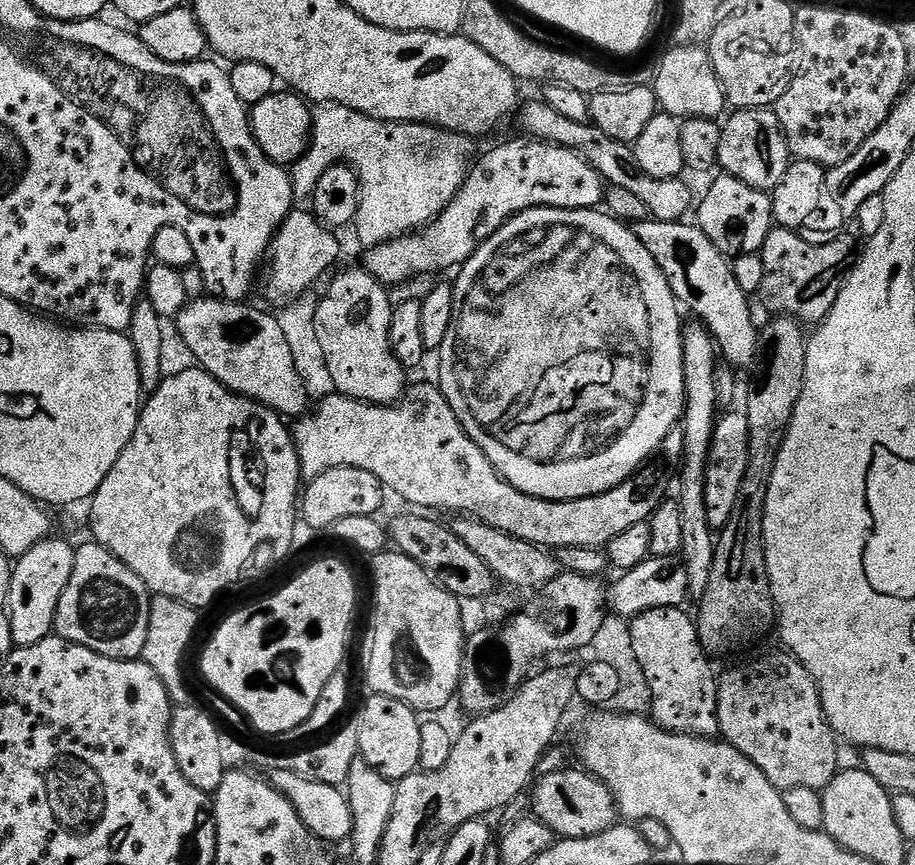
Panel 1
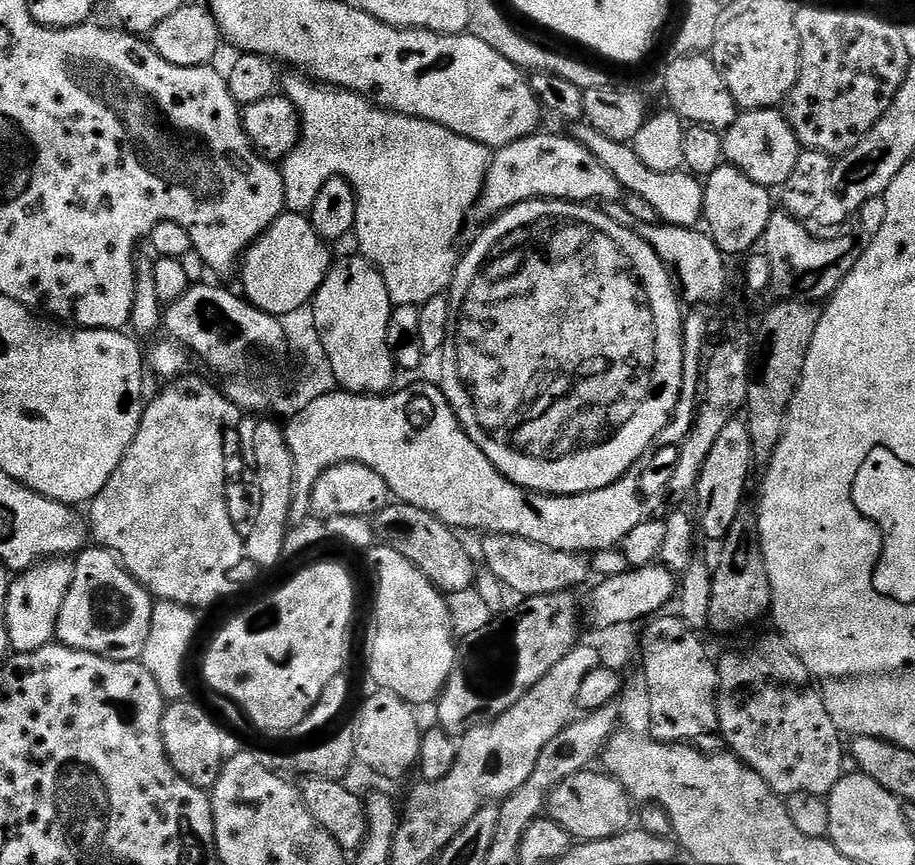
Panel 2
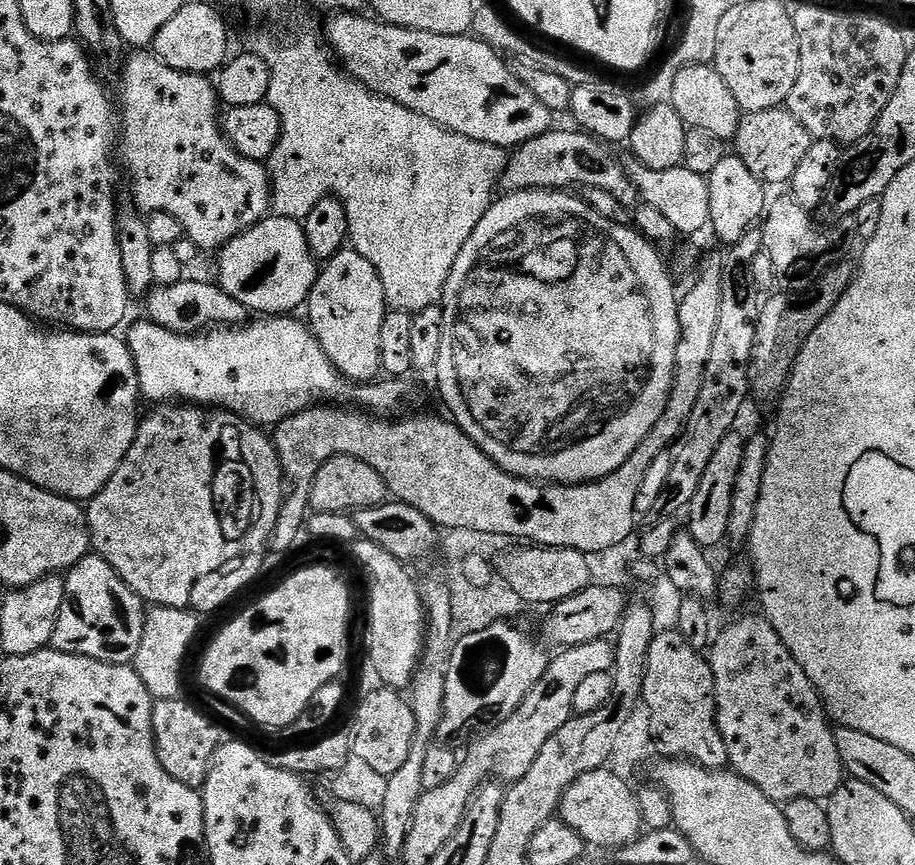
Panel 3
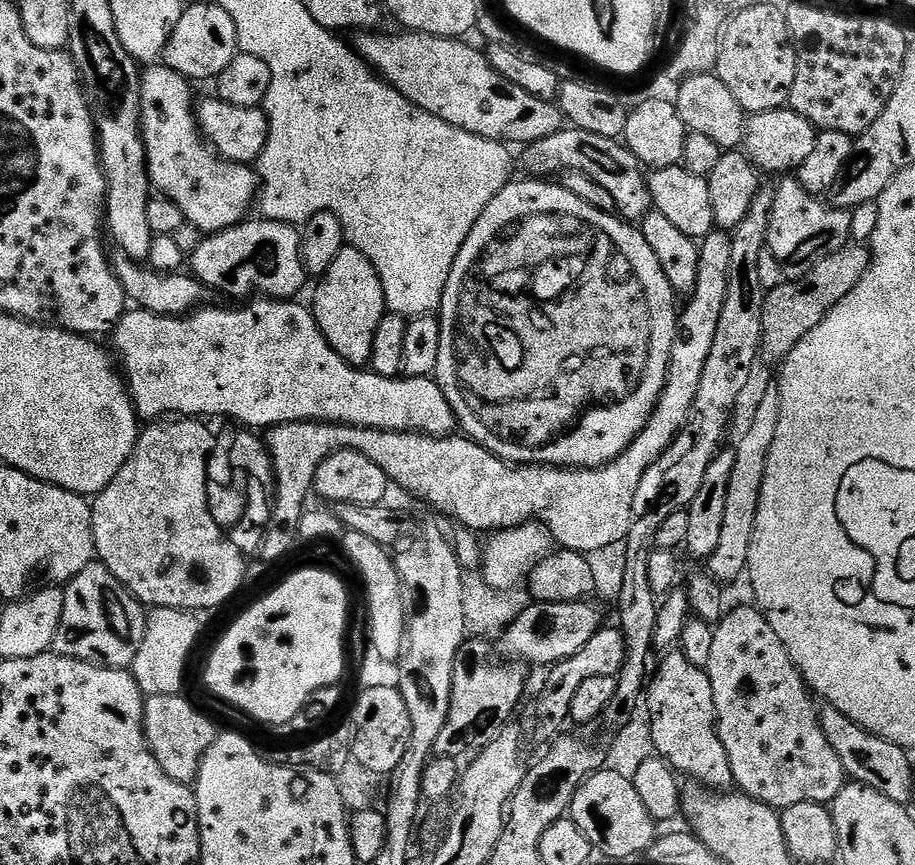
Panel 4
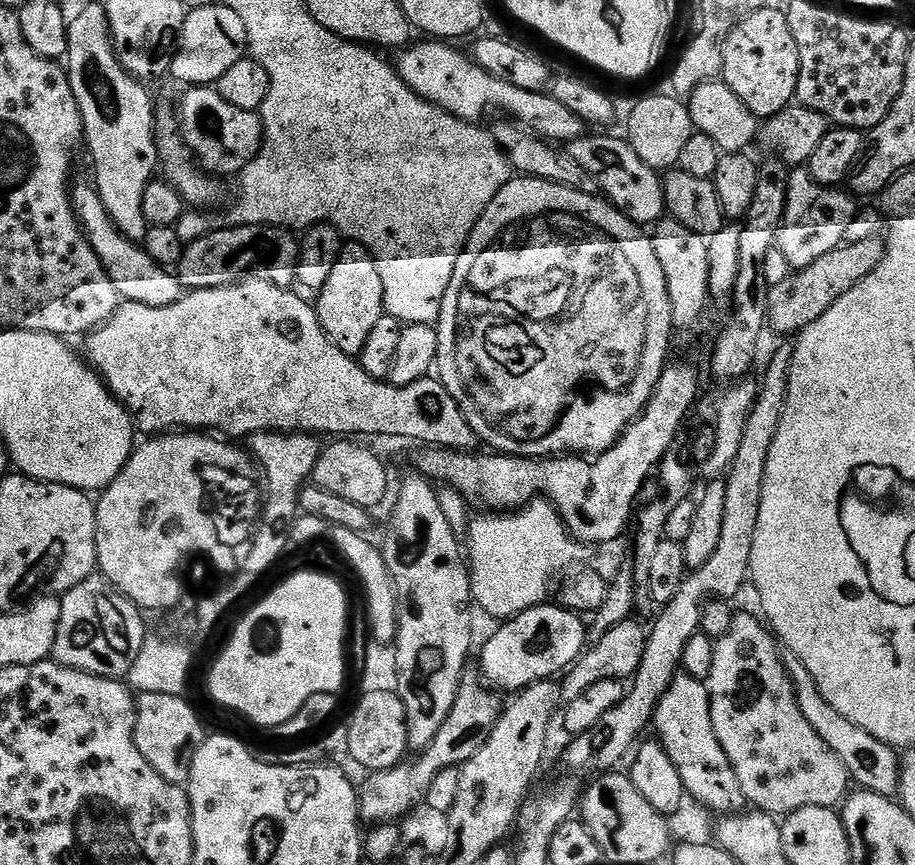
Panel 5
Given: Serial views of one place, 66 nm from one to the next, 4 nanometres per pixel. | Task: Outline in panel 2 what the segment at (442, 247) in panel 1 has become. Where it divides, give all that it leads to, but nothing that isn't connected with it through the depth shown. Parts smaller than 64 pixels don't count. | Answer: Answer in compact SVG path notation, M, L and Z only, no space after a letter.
M537 134L516 140L499 149L488 165L483 191L470 216L474 221L487 222L508 208L527 200L566 200L569 202L616 202L621 199L622 189L618 178L586 150L571 135L543 136Z

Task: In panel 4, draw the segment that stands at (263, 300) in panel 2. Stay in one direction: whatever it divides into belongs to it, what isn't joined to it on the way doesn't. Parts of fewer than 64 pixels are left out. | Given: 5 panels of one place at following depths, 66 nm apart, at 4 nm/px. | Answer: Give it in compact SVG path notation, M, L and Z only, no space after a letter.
M263 218L245 219L243 224L236 224L221 232L205 235L190 255L191 275L204 285L205 289L225 292L228 296L240 298L271 298L273 300L292 300L304 288L306 269L300 253L300 234L291 224Z

